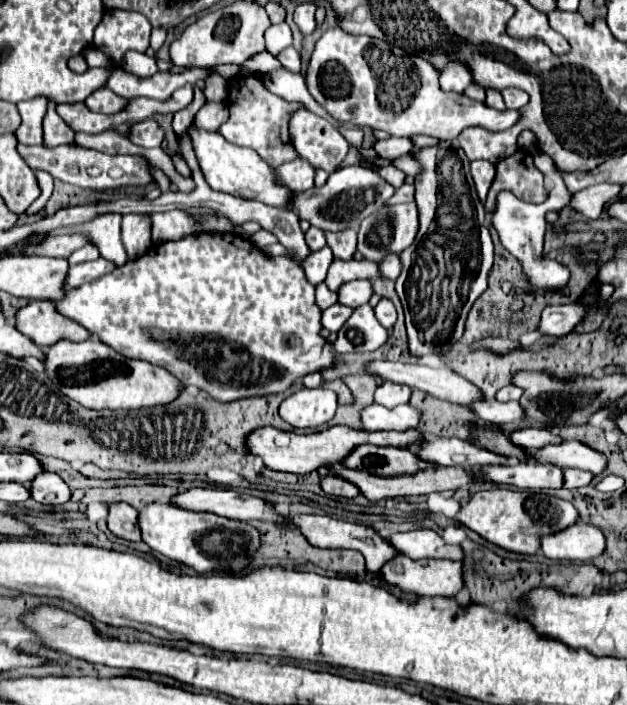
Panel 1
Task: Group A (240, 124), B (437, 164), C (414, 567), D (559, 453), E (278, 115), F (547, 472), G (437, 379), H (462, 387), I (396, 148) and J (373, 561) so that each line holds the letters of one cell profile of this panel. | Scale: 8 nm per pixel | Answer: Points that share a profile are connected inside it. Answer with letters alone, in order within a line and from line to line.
A E
B
C
D
F
G H
I
J

